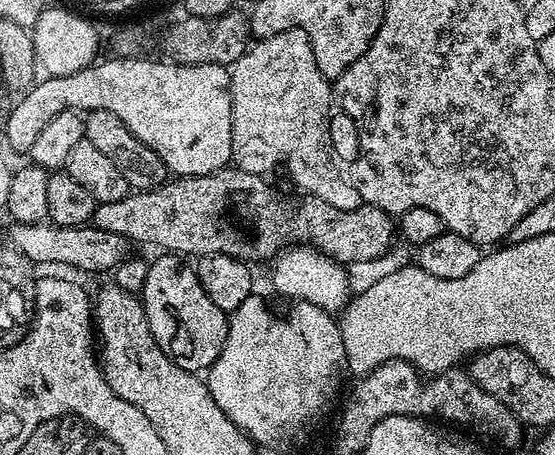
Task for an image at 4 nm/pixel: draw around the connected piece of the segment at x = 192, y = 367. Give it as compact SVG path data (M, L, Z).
M160 255L148 264L148 279L144 279L144 287L140 300L148 315L148 327L160 343L163 351L180 367L189 373L201 374L209 370L212 363L220 355L224 347L224 339L228 335L230 322L228 315L208 299L208 291L200 287L198 270L189 260L178 255Z

